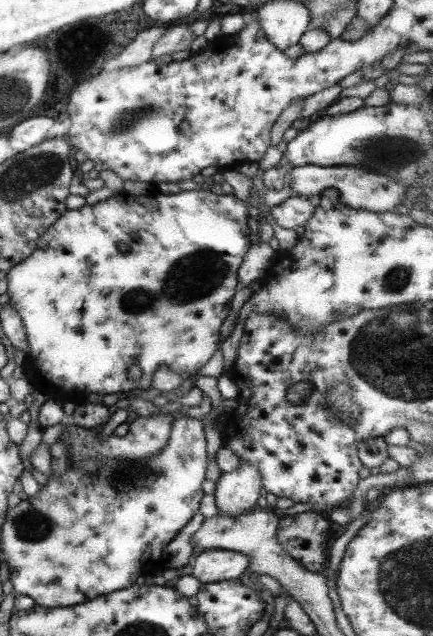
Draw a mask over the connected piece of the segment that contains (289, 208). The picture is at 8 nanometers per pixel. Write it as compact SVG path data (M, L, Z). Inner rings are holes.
M289 197L271 208L268 213L275 221L275 225L279 225L283 229L293 229L297 225L304 225L313 210L313 205L309 203L308 199Z

